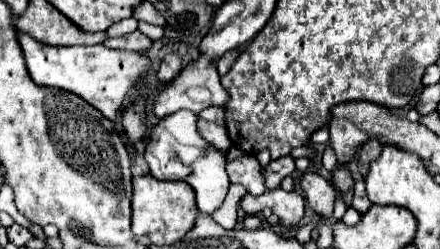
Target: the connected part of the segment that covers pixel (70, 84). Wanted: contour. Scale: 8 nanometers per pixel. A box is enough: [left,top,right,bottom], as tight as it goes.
[18,33,150,119]

